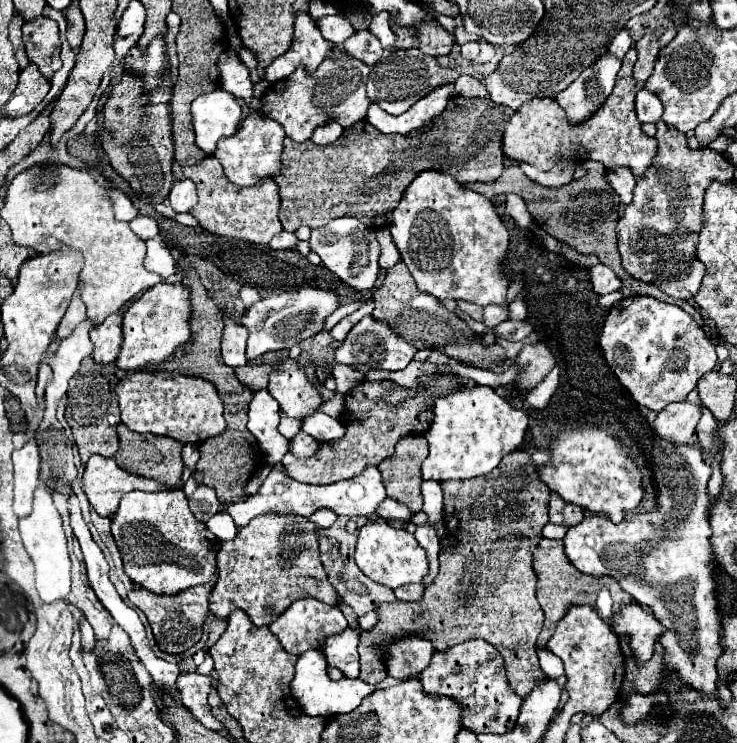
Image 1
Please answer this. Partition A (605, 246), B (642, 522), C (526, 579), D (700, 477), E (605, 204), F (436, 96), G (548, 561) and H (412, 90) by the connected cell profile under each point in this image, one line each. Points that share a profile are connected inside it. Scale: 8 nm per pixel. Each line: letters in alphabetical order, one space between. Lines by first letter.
A E
B D
C
F
G
H

